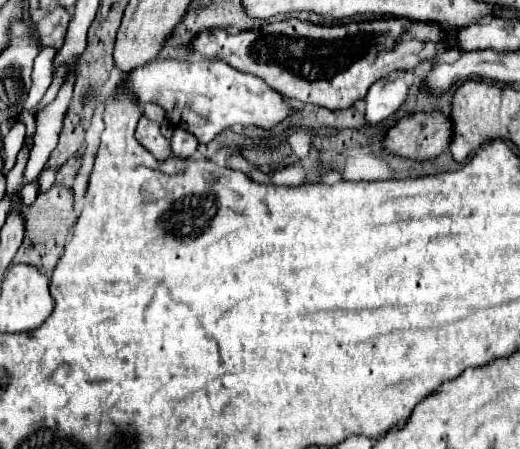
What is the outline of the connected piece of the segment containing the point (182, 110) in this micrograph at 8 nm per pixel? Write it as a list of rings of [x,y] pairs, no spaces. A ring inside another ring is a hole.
[[[154,60],[130,72],[122,82],[124,88],[140,102],[140,106],[146,102],[162,106],[168,120],[174,126],[192,132],[200,144],[208,144],[216,134],[234,124],[272,130],[298,110],[290,106],[282,94],[266,86],[262,78],[240,72],[224,62],[210,64],[208,60]],[[148,78],[152,86],[140,88]]]

